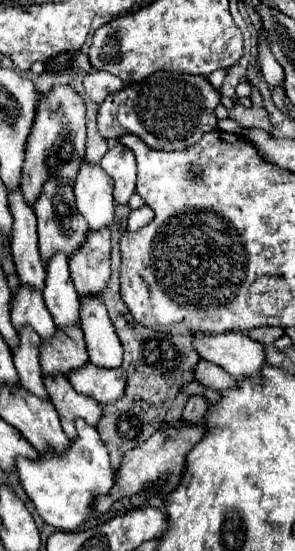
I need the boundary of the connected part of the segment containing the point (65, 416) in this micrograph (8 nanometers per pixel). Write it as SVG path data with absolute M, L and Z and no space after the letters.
M44 376L44 384L48 390L48 398L60 416L62 430L68 438L76 438L76 418L84 418L92 426L98 424L102 406L96 404L96 400L92 400L90 396L80 396L80 392L76 392L64 376Z

